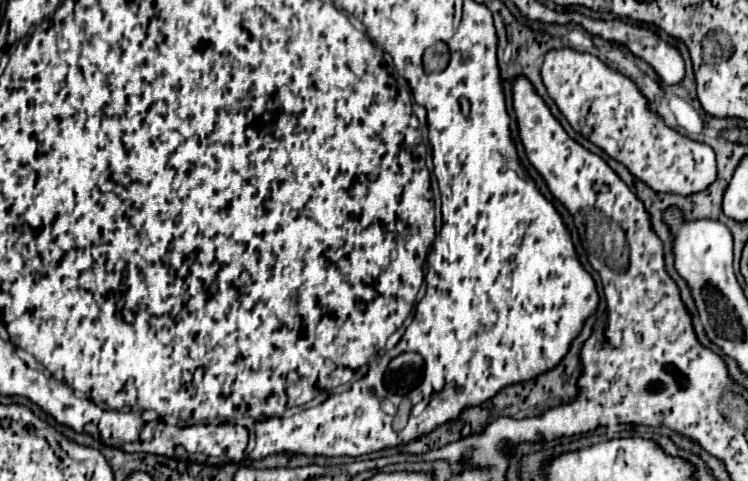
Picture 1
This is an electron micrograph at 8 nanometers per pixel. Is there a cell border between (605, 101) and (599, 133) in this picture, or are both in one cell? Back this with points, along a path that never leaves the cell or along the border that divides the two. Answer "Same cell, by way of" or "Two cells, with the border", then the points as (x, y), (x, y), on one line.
Same cell, by way of (606, 117)

